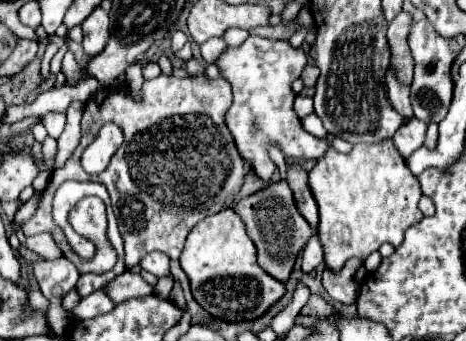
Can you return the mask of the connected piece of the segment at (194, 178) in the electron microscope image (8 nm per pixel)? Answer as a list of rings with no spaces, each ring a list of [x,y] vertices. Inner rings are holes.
[[[159,75],[157,79],[143,83],[141,103],[135,103],[129,97],[127,87],[105,87],[85,105],[81,143],[69,161],[61,169],[53,171],[37,213],[27,223],[23,223],[23,233],[29,235],[49,231],[61,247],[63,257],[67,257],[79,273],[89,273],[87,261],[79,261],[79,257],[67,249],[67,241],[63,241],[63,233],[59,233],[59,227],[51,217],[51,201],[63,181],[97,181],[107,185],[113,199],[115,217],[125,241],[127,269],[139,265],[139,261],[151,251],[161,251],[171,259],[179,259],[189,231],[201,219],[227,209],[237,197],[247,173],[251,171],[249,161],[241,157],[235,139],[225,125],[225,113],[231,107],[231,101],[231,85],[227,85],[225,79],[209,79],[207,75],[189,79]],[[109,121],[123,131],[125,141],[113,155],[105,173],[89,175],[81,167],[81,153],[89,143],[93,143],[103,123]]]

